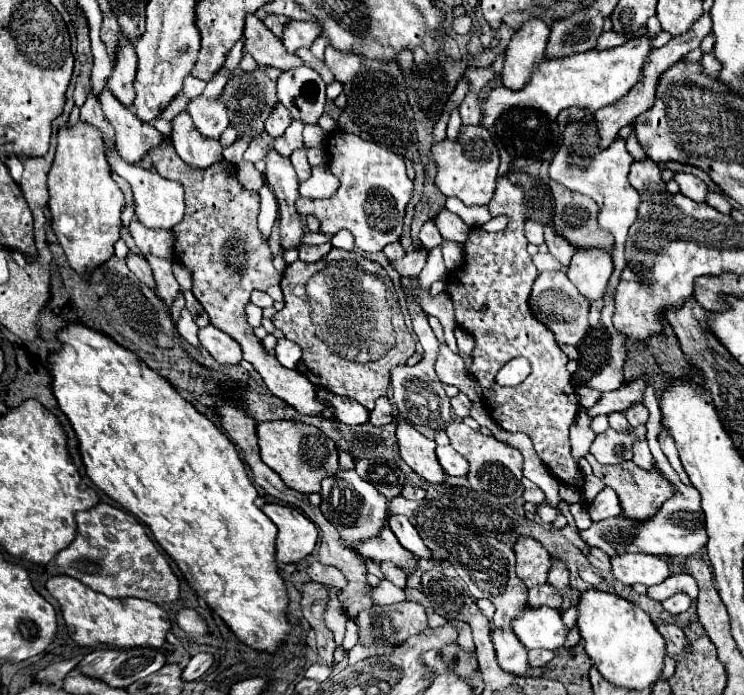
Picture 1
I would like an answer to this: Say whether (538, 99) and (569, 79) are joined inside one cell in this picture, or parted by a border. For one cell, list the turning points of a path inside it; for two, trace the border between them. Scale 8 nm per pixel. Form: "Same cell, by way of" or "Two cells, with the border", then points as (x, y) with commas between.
Same cell, by way of (552, 88)

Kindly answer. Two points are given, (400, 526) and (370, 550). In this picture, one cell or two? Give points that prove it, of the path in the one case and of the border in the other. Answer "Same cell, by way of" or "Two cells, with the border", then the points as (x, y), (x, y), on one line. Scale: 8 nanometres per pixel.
Two cells, with the border (387, 525), (395, 534), (395, 537), (399, 539), (399, 543), (420, 558)

